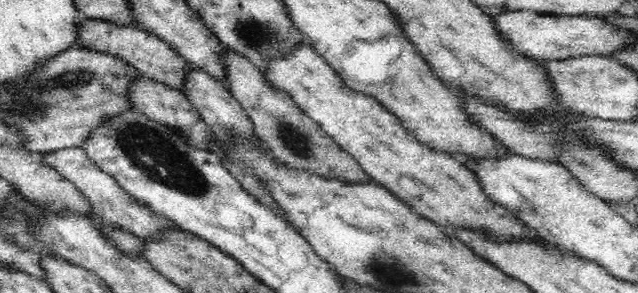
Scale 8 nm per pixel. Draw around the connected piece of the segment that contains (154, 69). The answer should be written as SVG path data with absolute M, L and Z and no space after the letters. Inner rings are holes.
M84 17L79 23L75 42L77 42L77 47L120 57L121 60L125 60L129 65L136 68L140 75L144 75L148 79L170 85L173 89L179 90L183 87L183 77L185 77L185 68L183 67L187 65L186 59L162 39L137 27L137 25Z

